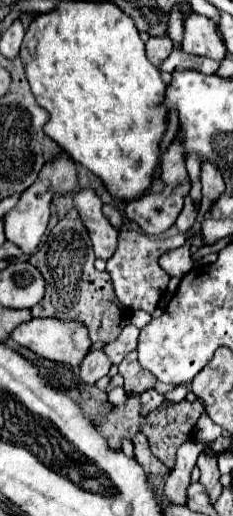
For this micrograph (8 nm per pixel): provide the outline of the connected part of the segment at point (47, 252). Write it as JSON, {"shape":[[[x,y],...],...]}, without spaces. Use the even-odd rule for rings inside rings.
{"shape":[[[71,209],[47,235],[47,241],[29,257],[29,263],[39,269],[45,279],[45,297],[31,307],[33,317],[55,317],[61,321],[79,321],[87,327],[89,339],[93,343],[103,341],[111,343],[123,331],[123,315],[125,325],[131,323],[129,311],[123,313],[119,305],[109,273],[101,273],[93,267],[95,255],[87,235],[87,229],[79,221],[75,209]]]}

